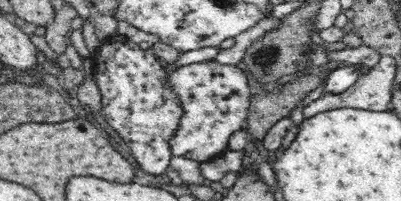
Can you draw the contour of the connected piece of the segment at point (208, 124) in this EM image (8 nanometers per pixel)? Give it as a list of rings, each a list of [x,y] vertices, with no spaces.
[[[214,61],[191,63],[178,67],[167,74],[169,86],[181,104],[181,119],[179,120],[176,136],[170,140],[170,151],[173,156],[180,156],[198,163],[210,162],[223,156],[230,142],[230,136],[242,129],[249,109],[250,86],[246,73],[235,65],[220,64]]]

